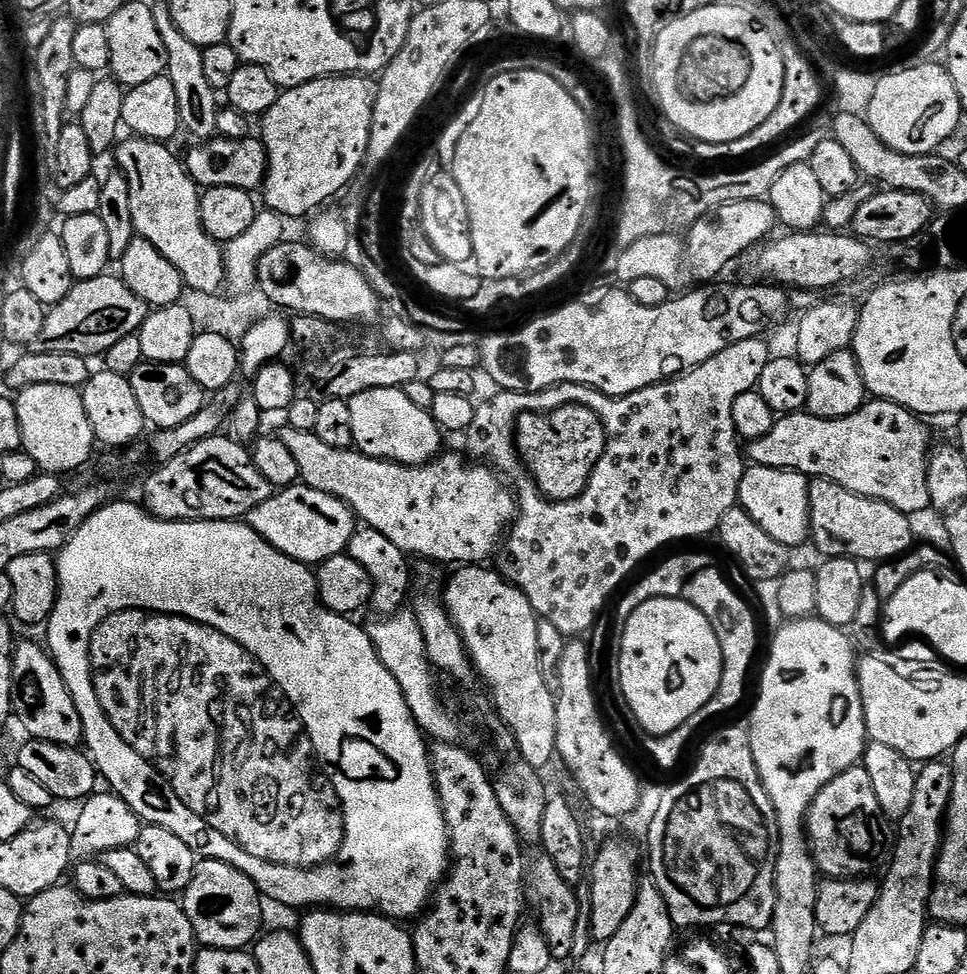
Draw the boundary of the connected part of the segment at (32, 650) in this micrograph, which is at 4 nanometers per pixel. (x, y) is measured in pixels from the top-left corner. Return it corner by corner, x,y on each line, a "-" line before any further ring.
17,643
12,653
15,719
20,719
21,726
33,740
54,742
67,748
77,747
84,739
82,718
51,655
41,645
40,648
36,644

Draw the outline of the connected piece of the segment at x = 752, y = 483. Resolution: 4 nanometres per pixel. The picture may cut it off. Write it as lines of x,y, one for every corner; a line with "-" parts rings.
752,464
745,467
742,474
738,504
746,510
746,514
750,514
750,518
754,518
754,522
758,522
758,526
762,526
762,530
766,530
766,534
770,534
770,538
774,538
774,542
782,542
782,546
796,550
799,544
807,545
812,534
809,483
809,477
801,472
787,472
785,468
763,468

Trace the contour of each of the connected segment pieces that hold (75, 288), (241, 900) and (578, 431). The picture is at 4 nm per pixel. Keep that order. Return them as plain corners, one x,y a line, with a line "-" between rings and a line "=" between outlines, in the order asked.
105,274
73,283
70,294
48,308
48,317
42,326
42,334
38,334
35,351
99,357
110,350
114,342
137,335
149,311
148,305
124,284
119,275
=
201,859
197,863
196,873
190,886
182,893
184,913
190,918
190,926
197,941
206,948
247,949
262,932
260,919
264,916
264,908
260,905
260,900
262,901
262,893
250,877
239,872
234,866
217,860
=
564,404
558,410
520,416
514,442
541,495
556,503
576,500
584,492
592,469
604,456
608,436
604,423
588,407

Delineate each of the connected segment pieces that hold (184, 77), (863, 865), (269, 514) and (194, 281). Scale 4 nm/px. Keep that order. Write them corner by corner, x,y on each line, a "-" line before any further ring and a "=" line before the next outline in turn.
167,6
153,7
154,22
158,22
158,34
162,34
162,42
166,42
166,54
168,55
167,76
170,82
174,82
174,95
178,98
178,114
180,123
196,140
205,142
216,136
218,126
218,114
221,105
216,104
218,94
210,86
206,79
206,73
202,66
202,54
204,50
194,46
178,26
174,26
174,18
=
862,766
846,770
816,795
808,807
806,827
817,869
833,880
871,877
876,863
889,855
894,840
893,825
878,806
870,774
=
289,486
279,489
269,500
254,506
254,510
249,512
246,517
246,523
267,544
274,546
282,554
294,558
300,564
309,566
319,566
323,560
345,555
348,551
350,538
358,530
356,515
348,505
343,504
338,498
334,498
330,494
322,494
318,490
307,486
=
139,138
121,139
115,149
115,167
124,173
130,190
130,214
134,217
137,237
148,240
182,274
185,285
194,290
217,294
225,287
224,282
224,250
221,241
208,236
202,226
200,213
201,189
192,180
185,167
185,161
171,152
167,143
158,140
141,140

